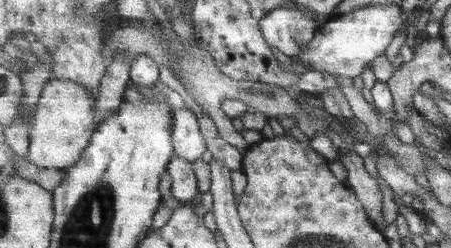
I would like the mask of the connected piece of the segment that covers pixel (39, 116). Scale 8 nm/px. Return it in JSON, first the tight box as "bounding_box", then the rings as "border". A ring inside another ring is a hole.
{"bounding_box":[29,77,98,171],"border":[[[52,77],[43,89],[29,128],[29,160],[38,167],[54,167],[63,171],[76,164],[90,145],[93,133],[98,130],[97,103],[97,96],[90,94],[84,85]]]}

